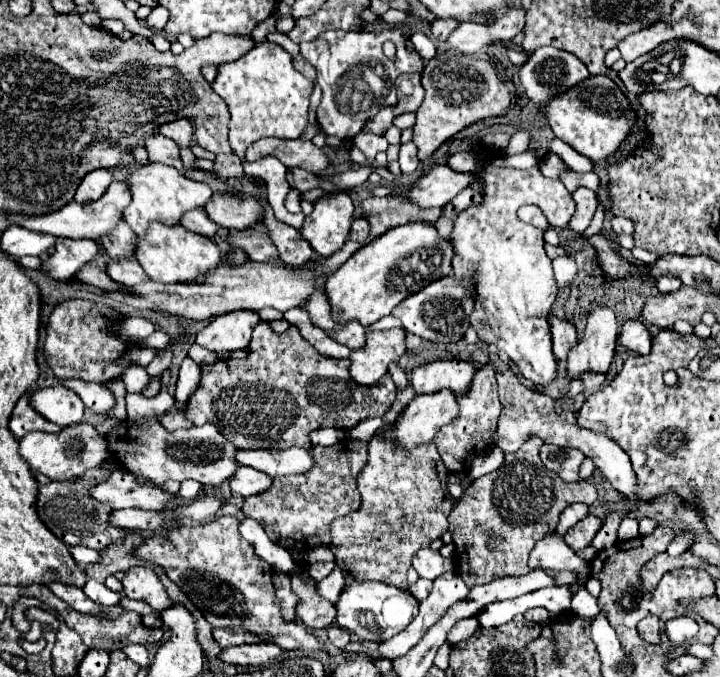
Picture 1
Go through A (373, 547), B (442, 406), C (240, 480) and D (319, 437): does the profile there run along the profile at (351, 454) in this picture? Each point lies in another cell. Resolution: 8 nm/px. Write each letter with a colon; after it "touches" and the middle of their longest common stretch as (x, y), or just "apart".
A: touches (359, 493)
B: apart
C: touches (261, 492)
D: touches (330, 445)

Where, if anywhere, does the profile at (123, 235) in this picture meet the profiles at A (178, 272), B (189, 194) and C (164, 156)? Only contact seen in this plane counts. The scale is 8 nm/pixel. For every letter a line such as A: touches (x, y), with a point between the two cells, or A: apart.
A: touches (133, 248)
B: touches (130, 227)
C: apart

